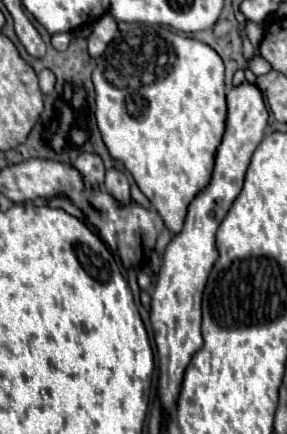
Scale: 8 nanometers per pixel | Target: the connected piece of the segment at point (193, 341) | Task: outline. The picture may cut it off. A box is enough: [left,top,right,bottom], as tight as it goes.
[151,81,267,411]

